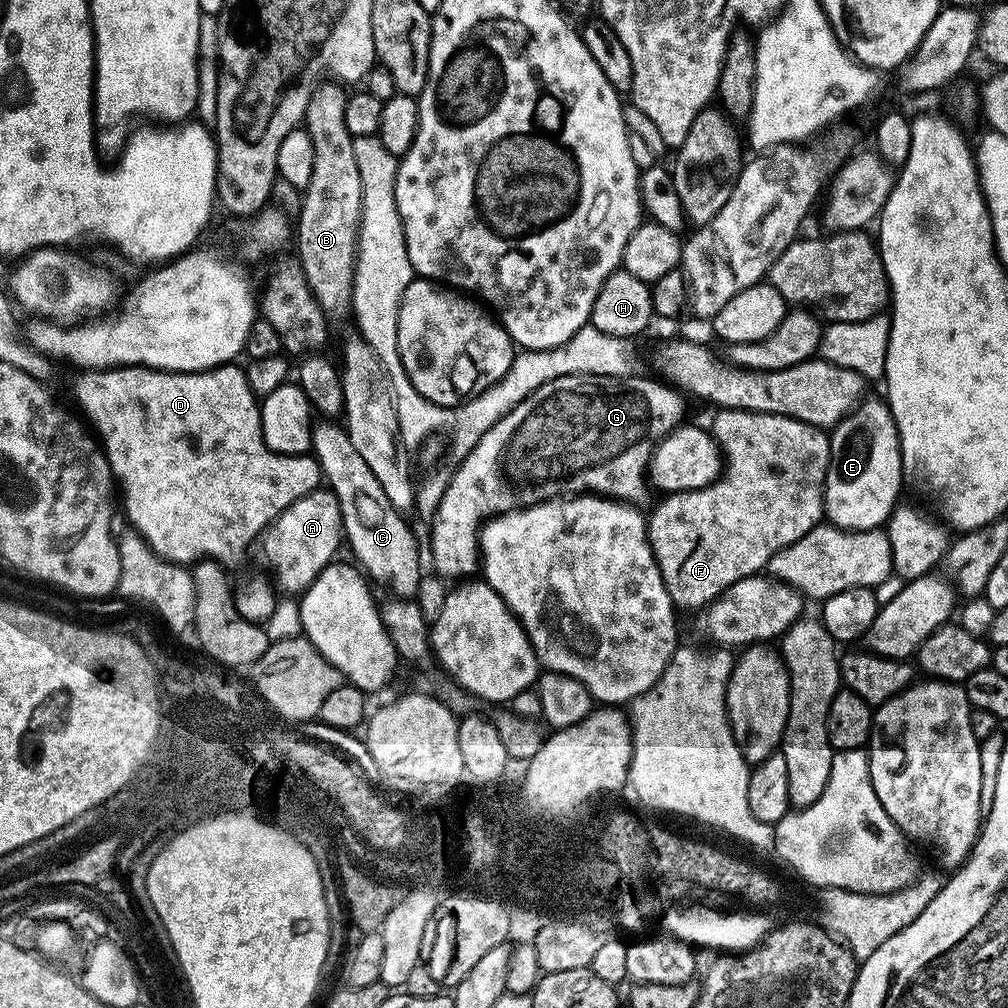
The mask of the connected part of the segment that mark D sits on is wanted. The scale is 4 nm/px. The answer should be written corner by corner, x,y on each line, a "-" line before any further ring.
229,362
218,368
210,368
207,372
162,372
158,368
117,366
103,370
81,371
80,377
76,380
76,400
80,403
81,410
88,415
87,423
94,429
102,445
102,451
108,458
108,465
112,468
113,477
118,481
119,491
120,488
124,491
122,511
127,517
127,523
143,537
145,543
152,548
154,555
170,563
192,566
209,558
218,560
225,566
242,563
248,547
251,544
253,547
259,541
264,529
278,518
278,514
282,514
282,510
286,510
286,506
298,502
298,498
321,487
322,473
315,456
311,454
287,456
266,446
262,434
258,397
252,393
246,382
244,368
240,366
235,368
236,366
235,363

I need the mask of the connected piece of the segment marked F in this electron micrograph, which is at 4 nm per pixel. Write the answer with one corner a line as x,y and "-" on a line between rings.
725,408
715,413
717,416
710,423
712,437
720,445
720,451
724,457
724,470
720,473
719,478
710,486
690,490
689,492
674,492
663,497
664,500
656,509
653,510
652,516
647,517
648,541
652,547
654,558
658,562
658,570
662,574
662,582
670,594
673,605
677,609
697,608
703,610
708,607
711,600
716,600
734,582
738,582
747,576
755,576
763,573
767,569
770,558
778,550
798,542
808,533
812,527
821,523
824,516
824,479
828,469
828,437
829,433
822,428
815,428
801,420
795,420
782,414
766,414
765,412
747,412
737,408

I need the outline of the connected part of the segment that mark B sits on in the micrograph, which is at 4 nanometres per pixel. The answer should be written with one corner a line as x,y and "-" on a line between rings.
324,82
314,90
310,106
306,106
303,127
308,129
310,142
314,142
314,171
310,173
310,186
303,189
300,217
294,220
294,244
298,263
320,309
329,321
349,319
352,311
352,287
356,273
356,243
360,240
362,214
362,174
358,174
358,158
354,150
354,137
346,130
346,102
349,93
339,83

